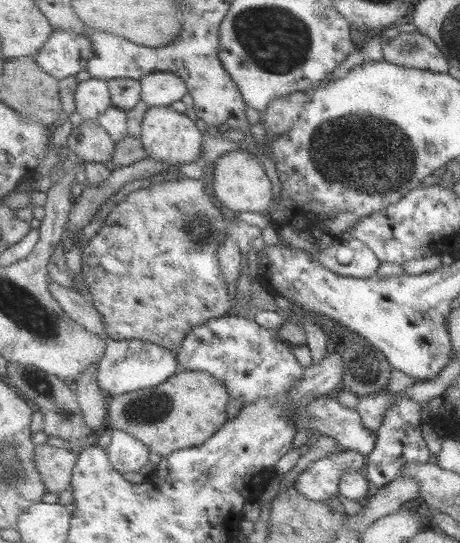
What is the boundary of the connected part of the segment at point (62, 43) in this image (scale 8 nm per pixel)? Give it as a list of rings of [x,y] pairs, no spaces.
[[[57,29],[35,60],[46,73],[61,80],[86,70],[92,56],[93,45],[88,35]]]

